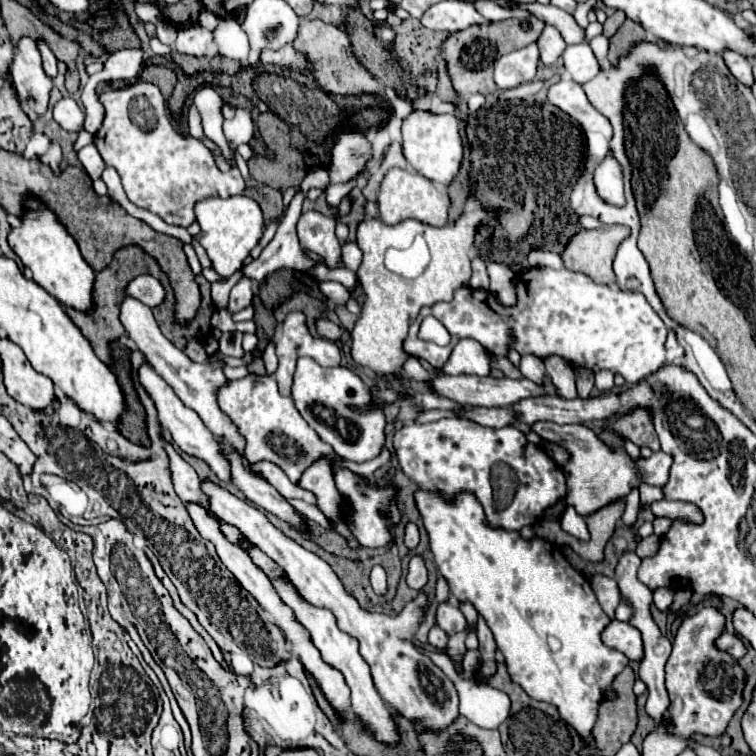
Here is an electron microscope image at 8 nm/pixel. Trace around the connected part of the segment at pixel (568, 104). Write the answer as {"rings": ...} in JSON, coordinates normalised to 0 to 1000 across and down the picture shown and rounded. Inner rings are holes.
{"rings":[[[746,102],[741,104],[741,110],[730,112],[725,120],[725,134],[741,142],[757,157],[762,157],[775,173],[794,176],[796,181],[810,184],[812,173],[810,173],[807,160],[783,142],[772,118],[757,102]]]}

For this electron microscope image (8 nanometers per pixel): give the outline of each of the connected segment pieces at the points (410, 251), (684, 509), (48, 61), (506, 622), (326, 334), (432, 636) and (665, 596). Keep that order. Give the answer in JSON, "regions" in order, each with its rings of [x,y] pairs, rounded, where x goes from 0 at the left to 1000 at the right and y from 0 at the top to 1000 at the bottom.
{"regions":[[[[622,263],[614,272],[614,284],[601,298],[571,300],[548,290],[521,300],[508,298],[503,290],[484,290],[474,298],[471,316],[481,343],[471,364],[481,396],[479,414],[466,435],[466,475],[476,485],[492,488],[500,501],[532,496],[532,483],[542,472],[532,459],[542,427],[558,406],[598,398],[603,382],[622,377],[622,335],[630,303],[638,292],[664,283],[664,276],[647,278],[632,265]]],[[[868,663],[862,668],[862,679],[868,684],[884,684],[884,687],[899,687],[905,692],[918,692],[926,694],[931,692],[931,681],[929,676],[918,668],[918,665],[907,665],[907,663]]],[[[50,54],[50,65],[53,65],[53,70],[56,70],[56,78],[58,78],[58,91],[61,91],[61,97],[66,97],[66,102],[74,102],[74,75],[66,70],[66,65],[61,62],[61,57],[58,54]]],[[[556,647],[550,649],[550,668],[569,708],[569,726],[574,731],[579,758],[593,769],[595,782],[606,795],[624,798],[632,813],[640,816],[659,858],[669,869],[677,901],[685,903],[709,927],[735,933],[743,948],[749,948],[749,954],[754,954],[754,959],[765,964],[770,975],[775,975],[775,970],[780,970],[786,962],[799,914],[831,880],[831,869],[825,864],[796,851],[796,835],[807,819],[791,800],[780,769],[749,742],[738,721],[712,710],[696,716],[683,702],[672,705],[664,700],[643,697],[638,668],[624,652],[608,652],[601,665],[590,665],[582,655]]],[[[431,419],[418,422],[418,438],[421,438],[423,446],[429,446],[429,448],[434,448],[434,451],[447,451],[447,446],[452,443],[452,435],[447,435],[447,430],[439,427],[439,425],[431,422]]],[[[574,827],[574,829],[569,832],[569,837],[566,837],[566,851],[569,851],[574,858],[587,861],[587,858],[590,858],[590,851],[593,851],[593,840],[590,840],[579,827]]],[[[868,779],[865,782],[865,800],[870,803],[870,808],[881,811],[889,800],[889,790],[892,790],[889,779]]]]}

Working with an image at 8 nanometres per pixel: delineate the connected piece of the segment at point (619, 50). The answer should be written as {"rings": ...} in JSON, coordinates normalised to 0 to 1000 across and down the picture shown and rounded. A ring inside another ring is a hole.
{"rings":[[[828,25],[825,33],[817,38],[817,44],[807,52],[807,73],[804,73],[807,81],[810,83],[817,83],[817,78],[825,75],[825,73],[831,73],[833,65],[841,57],[847,57],[849,52],[854,52],[852,38],[841,28]]]}

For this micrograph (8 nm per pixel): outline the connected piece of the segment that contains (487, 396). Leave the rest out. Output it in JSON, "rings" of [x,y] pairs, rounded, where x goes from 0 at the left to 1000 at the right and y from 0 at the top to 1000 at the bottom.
{"rings":[[[587,496],[587,499],[571,499],[571,509],[582,525],[593,525],[593,528],[606,530],[608,536],[627,536],[627,538],[675,538],[675,536],[680,536],[690,528],[698,528],[698,525],[738,522],[738,515],[733,512],[733,507],[725,499],[714,509],[714,507],[706,507],[696,499],[680,504],[672,499],[653,501],[653,499],[630,499],[630,496],[606,496],[606,499]]]}

